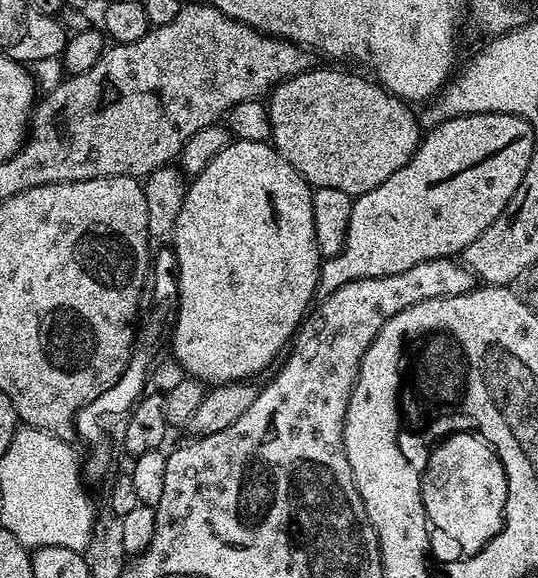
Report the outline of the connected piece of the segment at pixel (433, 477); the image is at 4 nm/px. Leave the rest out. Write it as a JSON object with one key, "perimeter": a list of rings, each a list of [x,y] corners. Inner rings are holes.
{"perimeter":[[[492,456],[486,462],[482,460],[482,470],[468,474],[468,478],[446,478],[446,466],[428,466],[428,474],[422,476],[422,518],[426,523],[426,536],[429,543],[436,538],[444,538],[444,528],[448,542],[452,542],[452,554],[458,554],[462,562],[468,562],[480,548],[486,538],[498,528],[500,510],[504,502],[504,478],[502,470]]]}

